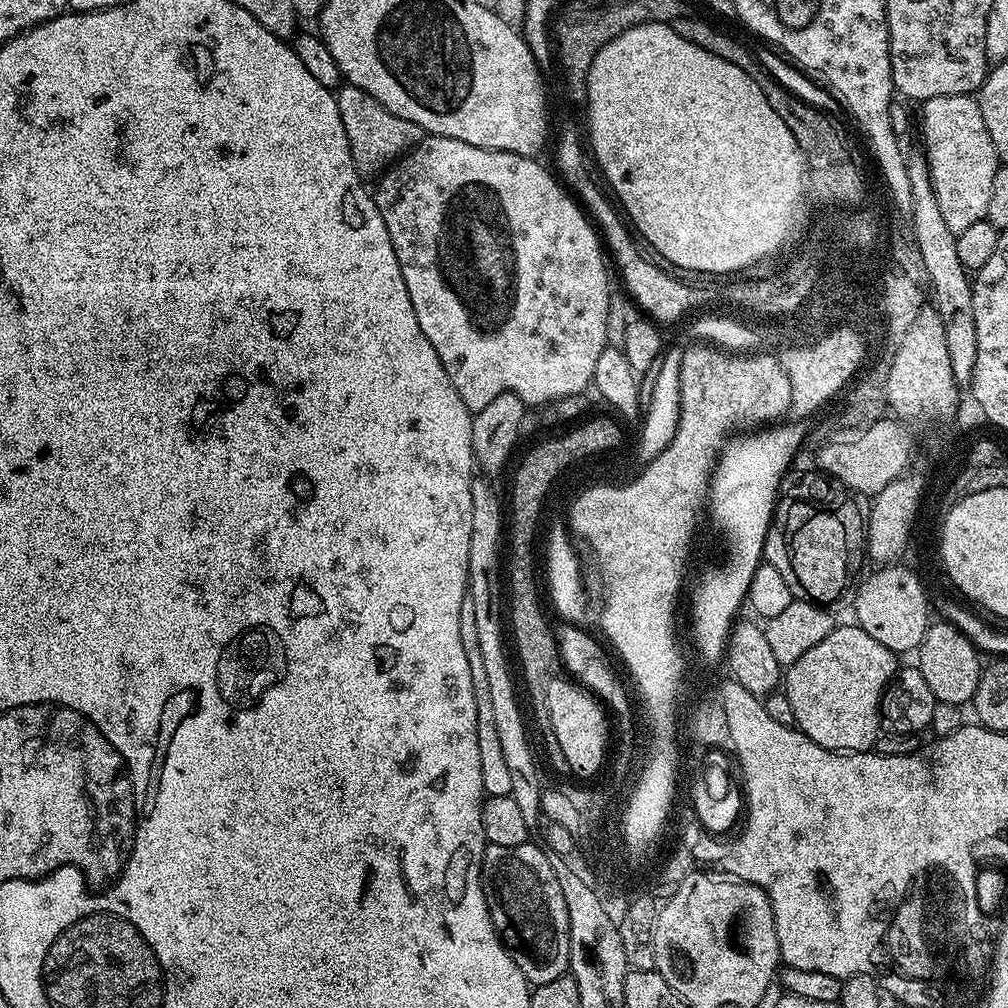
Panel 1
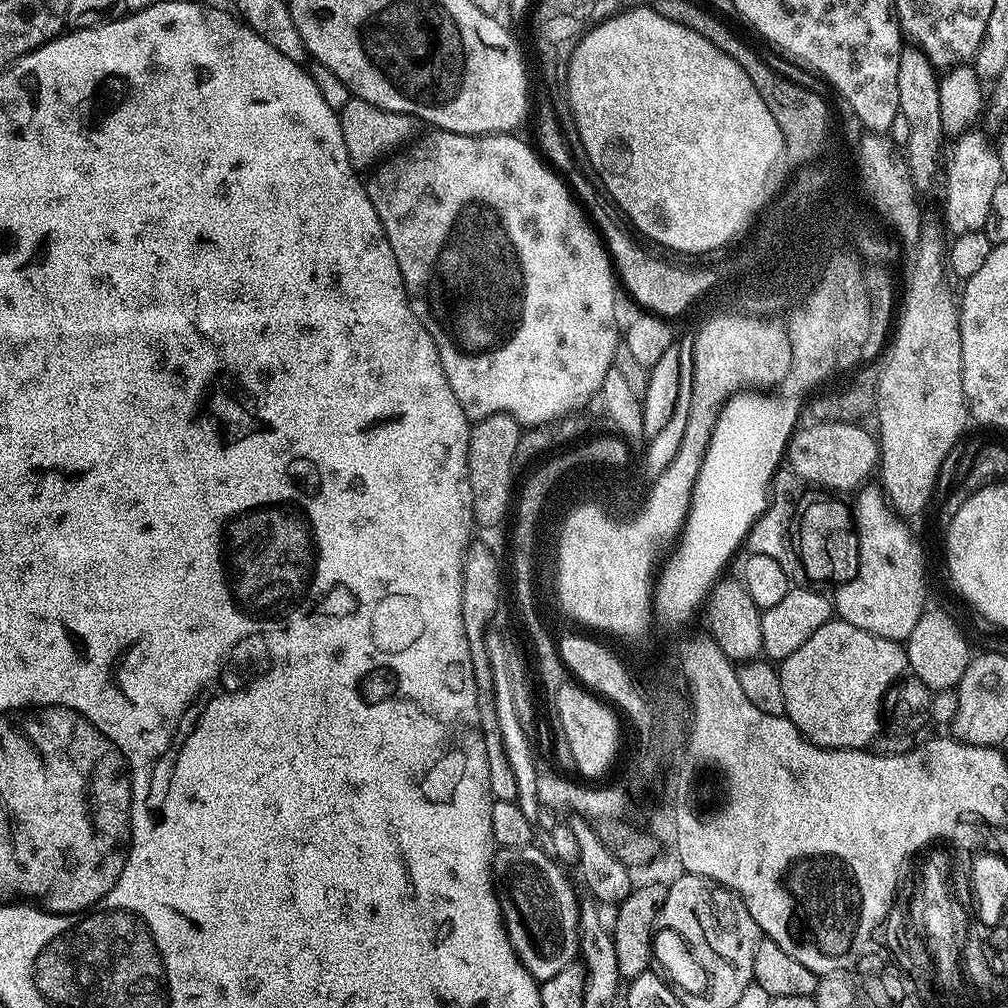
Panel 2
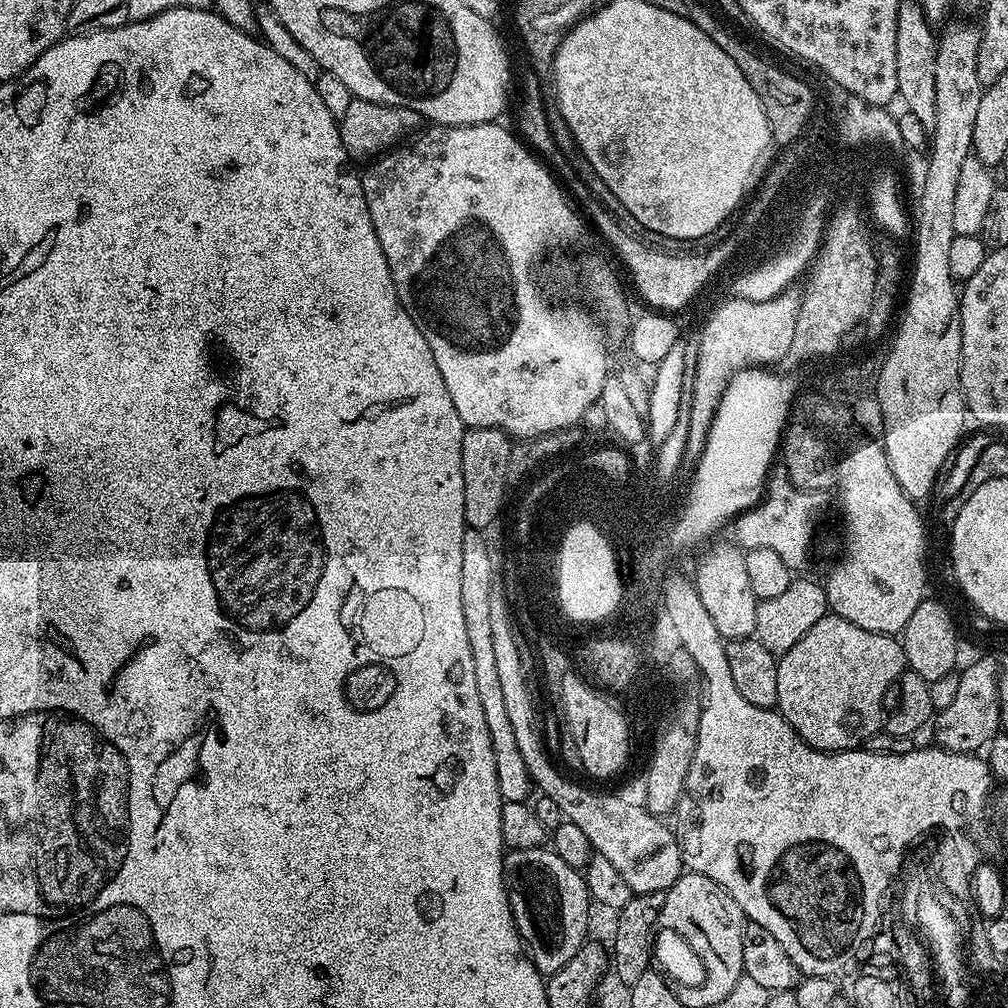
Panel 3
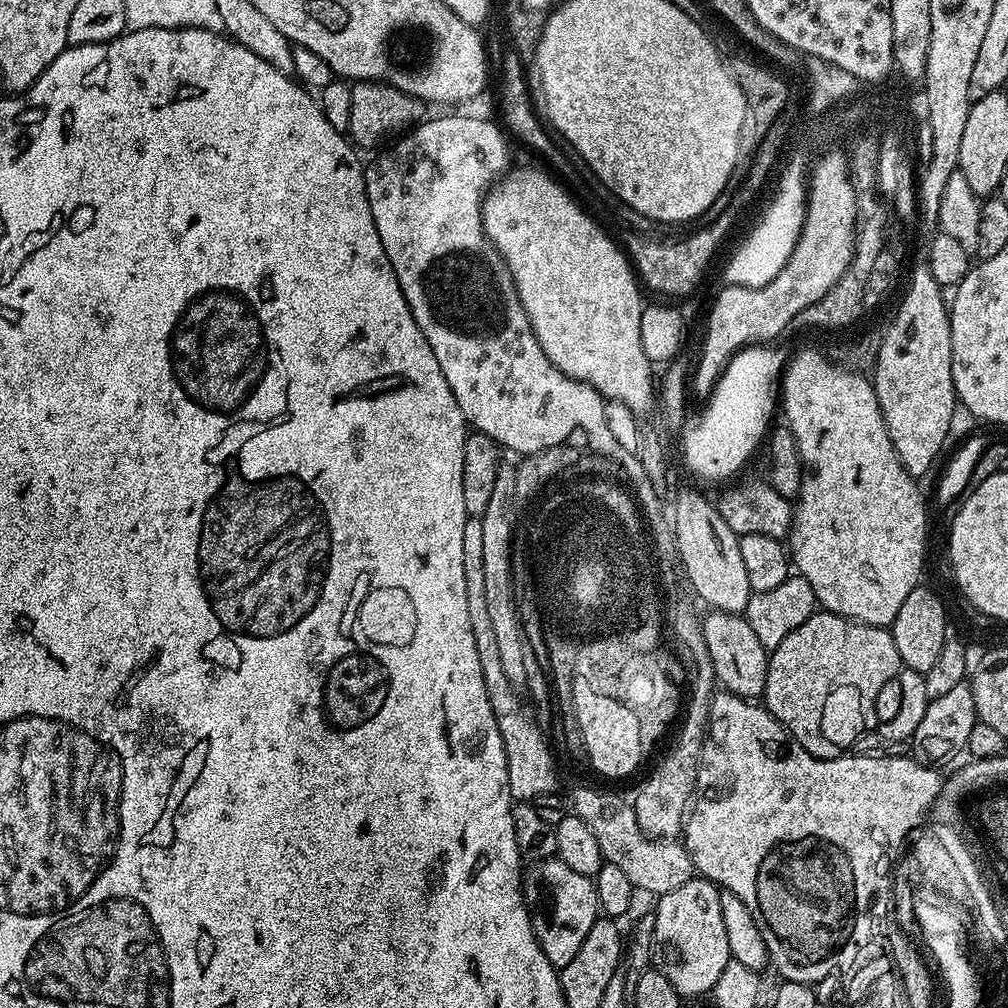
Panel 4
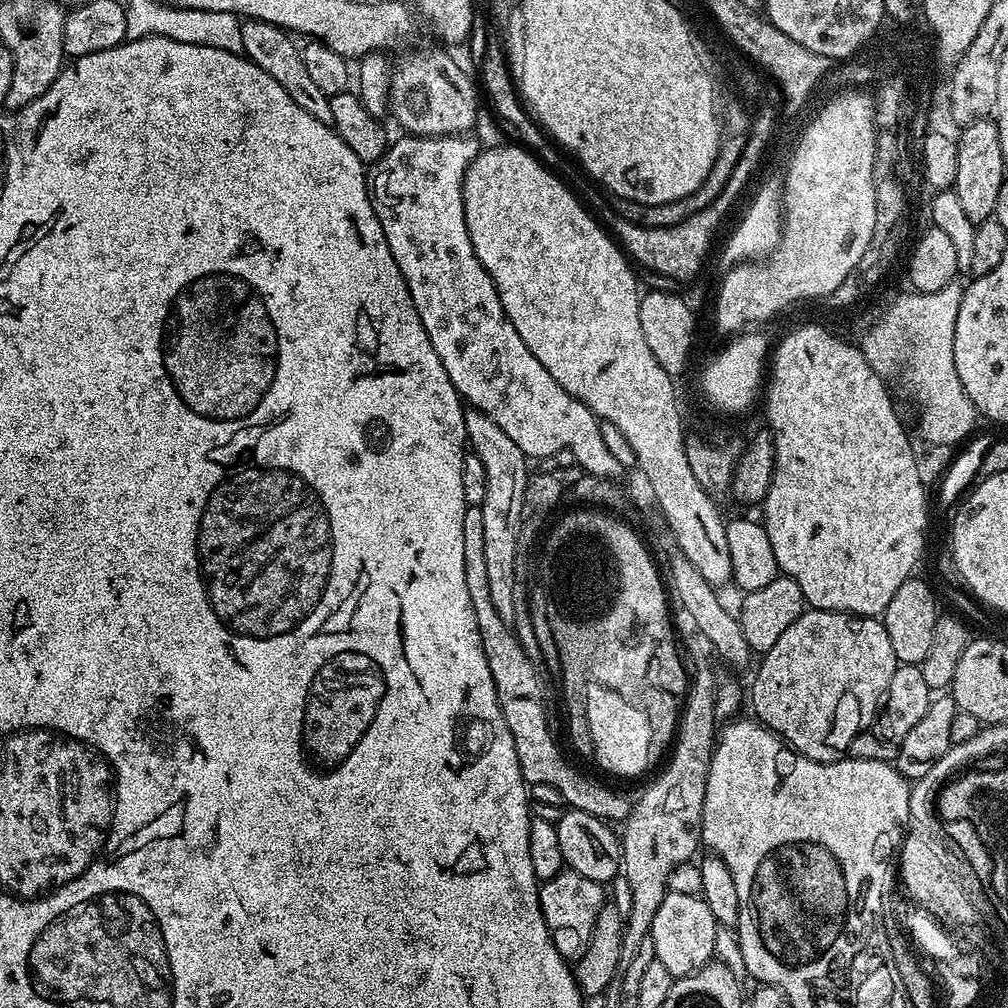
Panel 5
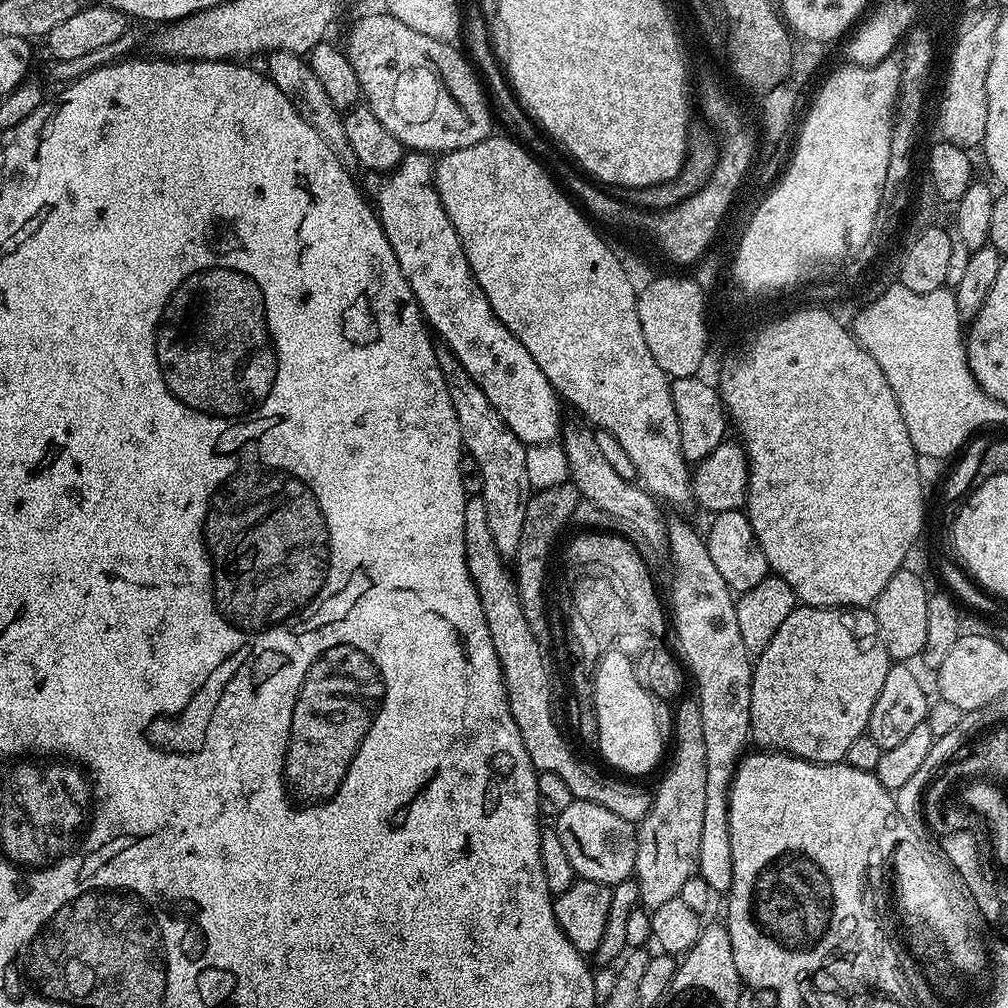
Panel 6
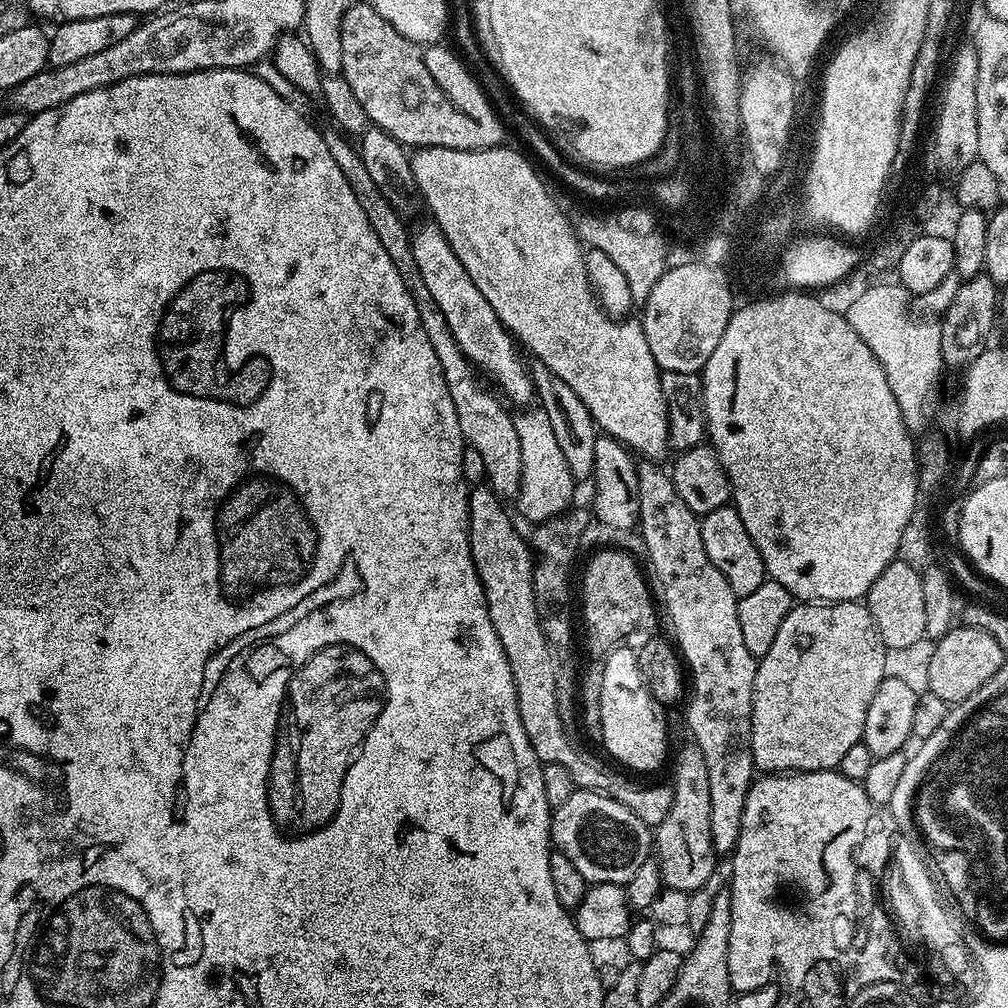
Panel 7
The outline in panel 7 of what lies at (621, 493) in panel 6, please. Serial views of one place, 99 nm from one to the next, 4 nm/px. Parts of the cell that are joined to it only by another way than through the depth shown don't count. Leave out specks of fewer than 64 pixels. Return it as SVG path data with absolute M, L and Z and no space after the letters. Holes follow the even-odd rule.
M533 357L528 365L537 403L550 419L554 438L557 439L558 446L565 455L573 479L578 482L587 481L593 472L594 442L598 435L595 420L578 394L574 393L574 390L562 378L559 378L558 374L554 374L541 359Z

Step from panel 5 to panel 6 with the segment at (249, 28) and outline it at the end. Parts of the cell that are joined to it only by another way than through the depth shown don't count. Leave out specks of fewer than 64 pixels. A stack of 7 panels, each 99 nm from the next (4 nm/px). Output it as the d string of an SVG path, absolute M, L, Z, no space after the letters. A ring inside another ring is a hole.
M276 49L269 53L267 60L268 79L274 82L274 86L278 86L278 90L282 90L282 94L286 94L286 98L290 98L294 110L298 110L298 114L302 114L302 118L306 118L306 122L310 122L310 126L318 130L322 142L326 142L326 146L334 150L334 154L343 162L345 168L355 169L357 167L356 155L350 146L350 138L346 138L346 126L341 109L336 108L334 102L330 102L326 90L322 87L322 81L314 75L314 70L308 64L307 59L299 53Z

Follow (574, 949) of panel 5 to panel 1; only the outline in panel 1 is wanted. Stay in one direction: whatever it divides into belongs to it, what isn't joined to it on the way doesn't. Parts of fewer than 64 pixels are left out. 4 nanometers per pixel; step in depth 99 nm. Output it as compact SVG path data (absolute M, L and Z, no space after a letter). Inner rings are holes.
M529 842L522 846L488 844L480 863L480 885L504 949L514 958L529 985L554 982L568 972L570 918L558 878L547 862L547 851Z

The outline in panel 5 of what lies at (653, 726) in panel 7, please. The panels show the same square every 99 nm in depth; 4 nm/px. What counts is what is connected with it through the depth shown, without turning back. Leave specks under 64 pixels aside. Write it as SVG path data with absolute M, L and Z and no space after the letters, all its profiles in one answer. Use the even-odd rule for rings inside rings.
M592 685L586 690L590 735L593 738L595 763L600 763L612 776L640 776L647 768L650 768L650 722L647 715L638 706L634 706L620 693L612 689L603 688L600 685Z

